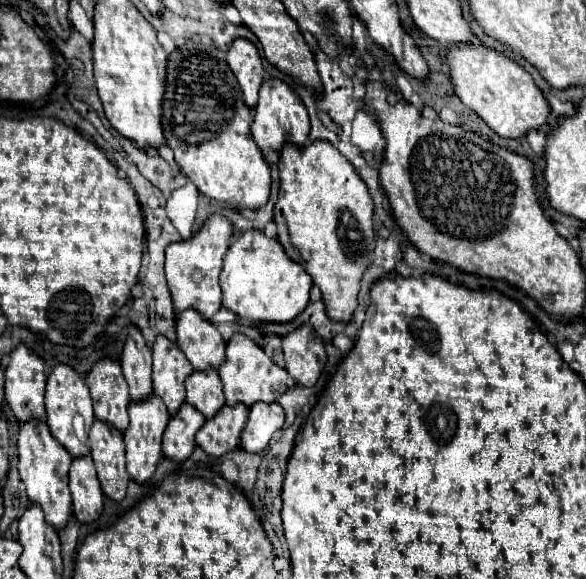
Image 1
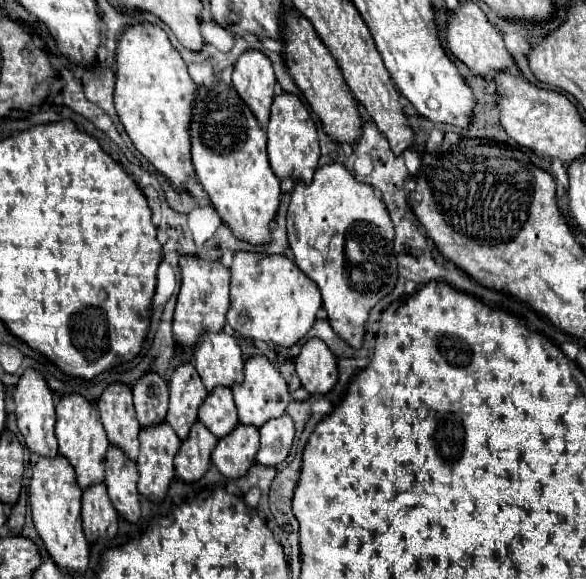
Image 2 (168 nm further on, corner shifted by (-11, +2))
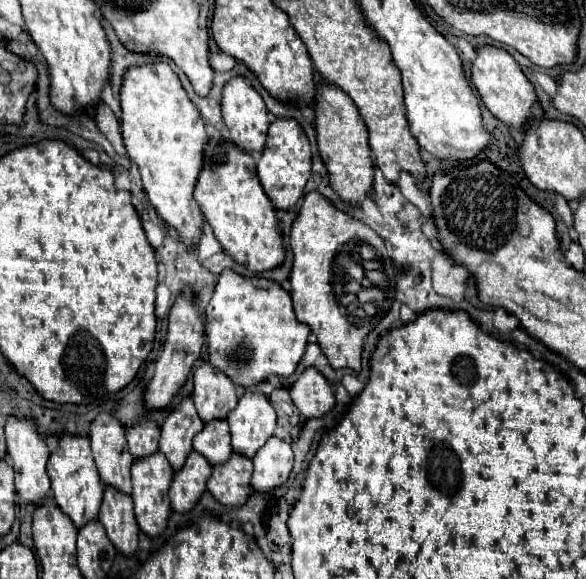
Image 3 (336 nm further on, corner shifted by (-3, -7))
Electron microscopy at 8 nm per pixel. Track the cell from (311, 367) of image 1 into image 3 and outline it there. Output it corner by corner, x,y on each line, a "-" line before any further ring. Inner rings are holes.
303,370
289,392
303,418
319,418
335,406
335,394
319,370

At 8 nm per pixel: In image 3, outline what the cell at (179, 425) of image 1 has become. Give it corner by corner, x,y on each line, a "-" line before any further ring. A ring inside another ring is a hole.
193,450
187,456
183,470
177,470
173,474
173,482
169,490
171,508
175,512
191,510
195,502
201,498
201,494
205,492
205,484
209,476
211,476
211,464
199,452

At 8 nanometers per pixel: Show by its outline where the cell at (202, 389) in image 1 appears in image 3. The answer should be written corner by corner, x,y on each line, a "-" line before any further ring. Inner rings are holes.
227,420
207,422
203,430
195,436
193,448
205,456
211,464
221,464
231,456
231,436

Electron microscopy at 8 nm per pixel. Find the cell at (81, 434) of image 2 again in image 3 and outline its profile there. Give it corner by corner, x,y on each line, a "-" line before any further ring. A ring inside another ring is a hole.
69,432
59,434
59,446
57,450
49,456
47,462
47,472
51,478
51,490
55,494
57,506
67,512
71,522
81,528
89,520
97,518
101,498
103,498
103,484
89,448
89,438
87,436
73,436

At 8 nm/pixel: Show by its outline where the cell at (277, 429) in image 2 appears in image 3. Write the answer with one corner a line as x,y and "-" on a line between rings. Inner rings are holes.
271,436
253,456
253,476
251,486
259,492
267,492
271,488
281,486
293,468
293,452
289,442

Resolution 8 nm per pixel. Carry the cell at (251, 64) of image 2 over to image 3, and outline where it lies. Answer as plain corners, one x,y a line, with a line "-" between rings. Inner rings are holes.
241,74
233,76
223,88
223,120
229,128
229,138
247,152
261,152
265,146
265,136
269,128
269,116
261,94
249,84

